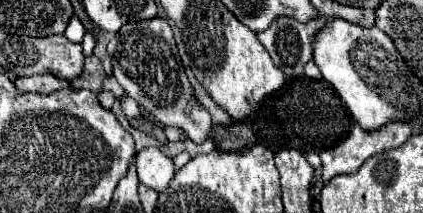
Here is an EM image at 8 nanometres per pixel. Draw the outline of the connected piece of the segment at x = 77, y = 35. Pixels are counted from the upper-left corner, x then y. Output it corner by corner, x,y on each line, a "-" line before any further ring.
73,16
73,18
69,20
67,30
65,30
67,40
71,40
71,42
81,42
81,40
83,40
83,34
85,34
85,28
83,28
81,20
79,20
77,16

